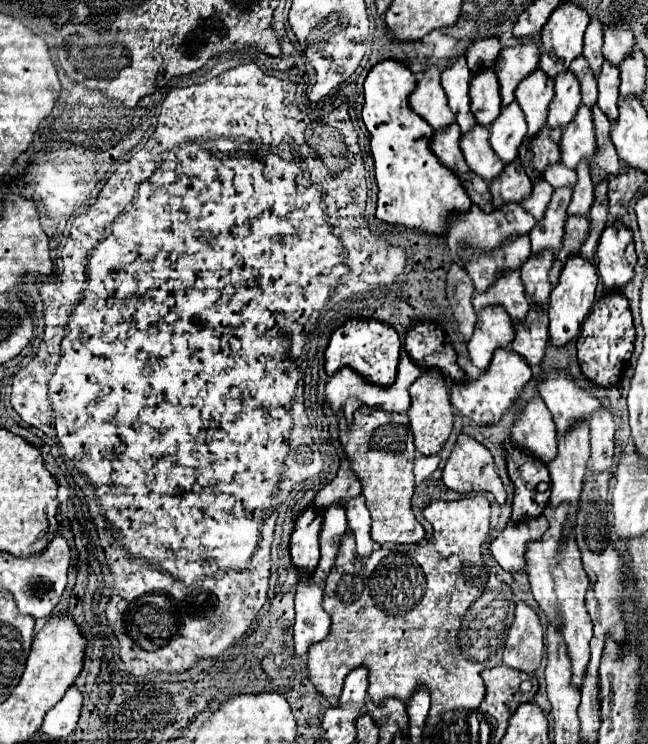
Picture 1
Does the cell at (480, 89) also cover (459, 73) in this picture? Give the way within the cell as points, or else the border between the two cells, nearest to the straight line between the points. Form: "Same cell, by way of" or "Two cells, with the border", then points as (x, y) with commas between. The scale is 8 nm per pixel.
Two cells, with the border (472, 75), (470, 81), (469, 96), (471, 99), (471, 112), (475, 117), (476, 124)

